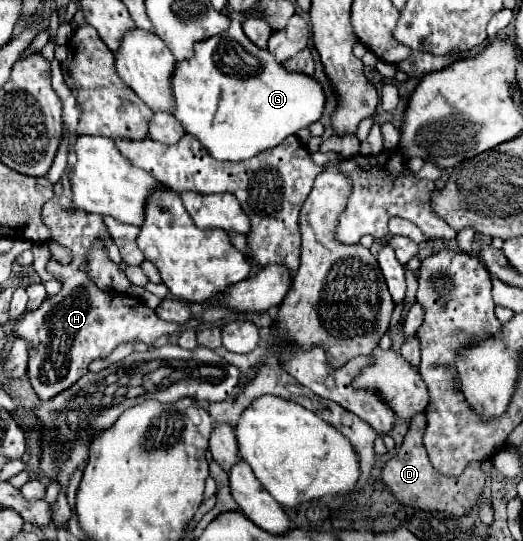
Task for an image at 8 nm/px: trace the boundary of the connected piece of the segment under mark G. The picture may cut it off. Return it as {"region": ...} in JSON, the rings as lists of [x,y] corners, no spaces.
{"region":[[[239,19],[231,21],[233,23],[227,27],[227,43],[225,35],[215,35],[197,43],[195,55],[187,61],[177,63],[171,85],[177,99],[175,119],[185,127],[185,131],[195,135],[215,159],[245,161],[265,149],[279,145],[285,137],[295,135],[299,129],[317,123],[325,107],[325,91],[313,77],[301,75],[297,71],[287,71],[273,59],[267,49],[259,49],[247,39]]]}

